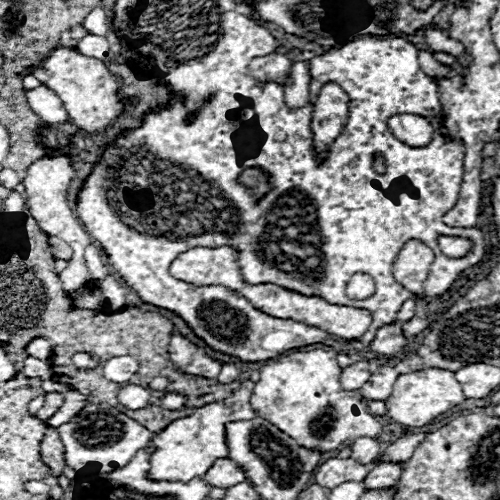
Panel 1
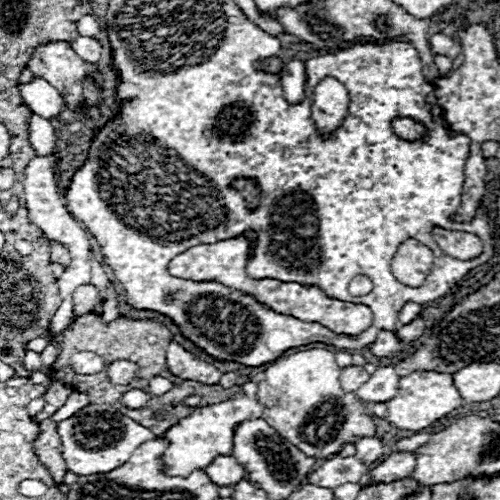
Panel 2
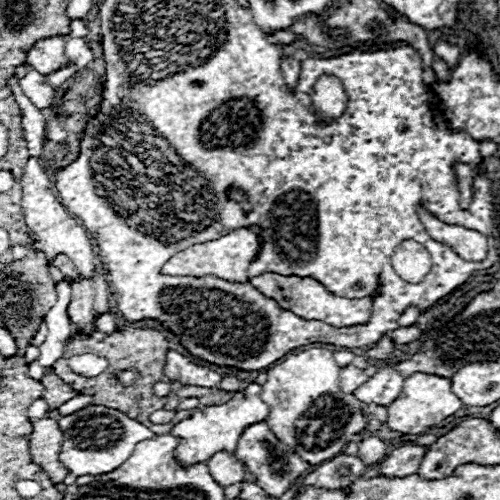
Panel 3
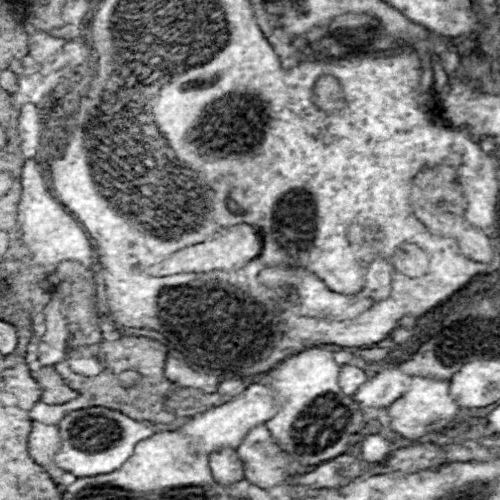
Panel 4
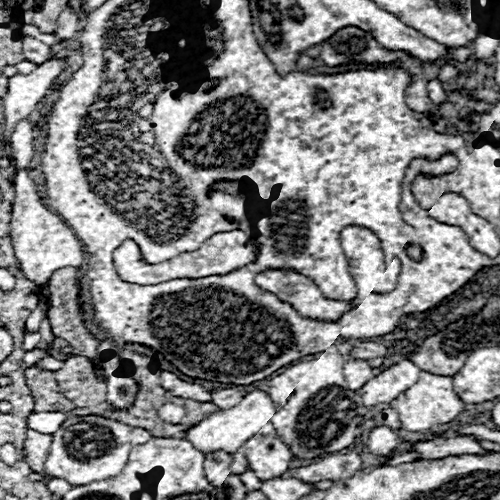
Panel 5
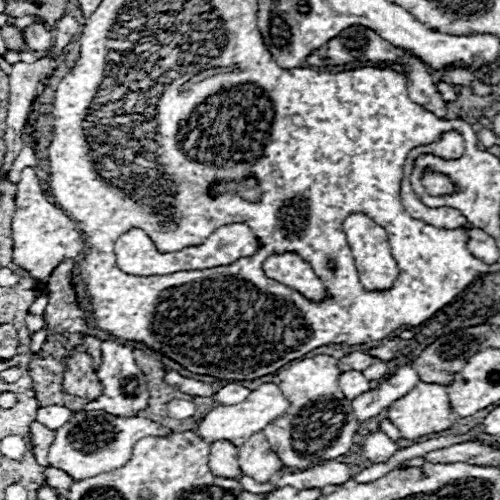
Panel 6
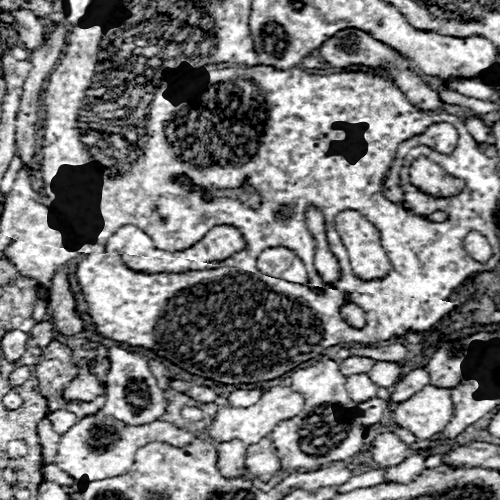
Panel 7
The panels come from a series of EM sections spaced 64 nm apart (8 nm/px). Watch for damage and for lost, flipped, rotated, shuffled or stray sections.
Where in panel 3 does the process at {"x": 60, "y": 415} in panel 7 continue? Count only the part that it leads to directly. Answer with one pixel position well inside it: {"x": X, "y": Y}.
{"x": 40, "y": 410}

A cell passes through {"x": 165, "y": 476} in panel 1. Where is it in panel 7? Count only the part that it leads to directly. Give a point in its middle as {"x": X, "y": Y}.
{"x": 250, "y": 423}

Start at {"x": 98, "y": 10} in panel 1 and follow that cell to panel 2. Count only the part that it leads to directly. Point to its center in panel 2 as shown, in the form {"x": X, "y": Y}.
{"x": 87, "y": 26}

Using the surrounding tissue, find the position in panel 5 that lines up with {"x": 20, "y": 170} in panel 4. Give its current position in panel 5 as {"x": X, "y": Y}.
{"x": 15, "y": 177}

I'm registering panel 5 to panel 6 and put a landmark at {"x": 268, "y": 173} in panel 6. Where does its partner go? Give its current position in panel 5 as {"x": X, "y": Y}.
{"x": 263, "y": 180}

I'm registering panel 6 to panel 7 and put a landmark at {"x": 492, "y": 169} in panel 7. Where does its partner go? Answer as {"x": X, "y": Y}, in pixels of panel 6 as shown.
{"x": 499, "y": 170}

